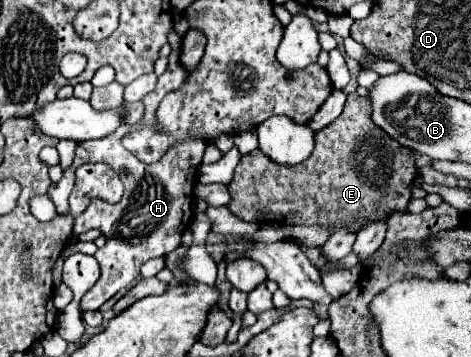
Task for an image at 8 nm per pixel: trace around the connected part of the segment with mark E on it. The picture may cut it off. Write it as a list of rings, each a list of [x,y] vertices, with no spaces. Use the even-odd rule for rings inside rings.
[[[348,94],[342,114],[340,114],[332,124],[328,124],[326,128],[322,128],[320,132],[316,132],[316,148],[314,148],[314,152],[310,154],[310,158],[308,158],[306,162],[296,164],[296,166],[280,166],[280,164],[272,162],[270,158],[266,158],[260,150],[250,152],[250,154],[244,156],[244,158],[240,160],[240,164],[236,166],[234,180],[232,180],[232,184],[228,186],[230,196],[232,196],[232,202],[228,204],[228,208],[230,208],[238,218],[248,220],[248,222],[278,222],[278,224],[296,224],[296,226],[298,226],[298,224],[300,224],[300,226],[334,226],[336,222],[344,222],[346,228],[352,230],[352,232],[360,232],[368,222],[386,222],[386,218],[388,218],[390,214],[394,214],[394,212],[406,212],[408,202],[410,202],[410,198],[412,198],[414,180],[416,180],[416,176],[418,176],[418,172],[416,172],[416,158],[414,158],[412,150],[404,148],[404,146],[398,144],[394,138],[390,138],[382,128],[378,128],[378,126],[372,122],[370,114],[372,114],[372,108],[370,108],[370,100],[368,100],[368,98],[362,98],[362,96],[358,96],[358,94]]]

